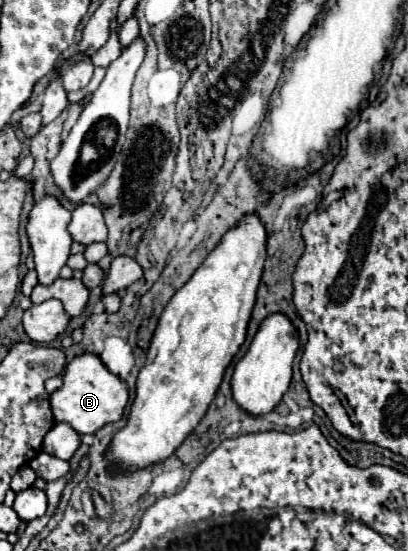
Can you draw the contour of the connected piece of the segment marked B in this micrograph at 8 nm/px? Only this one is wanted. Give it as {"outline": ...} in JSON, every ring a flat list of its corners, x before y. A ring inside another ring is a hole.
{"outline":[[79,354,67,362,63,370,63,386,51,394,51,410,55,422,69,424,79,434,95,434,103,424,117,422,129,400,125,382,111,374,97,354]]}

